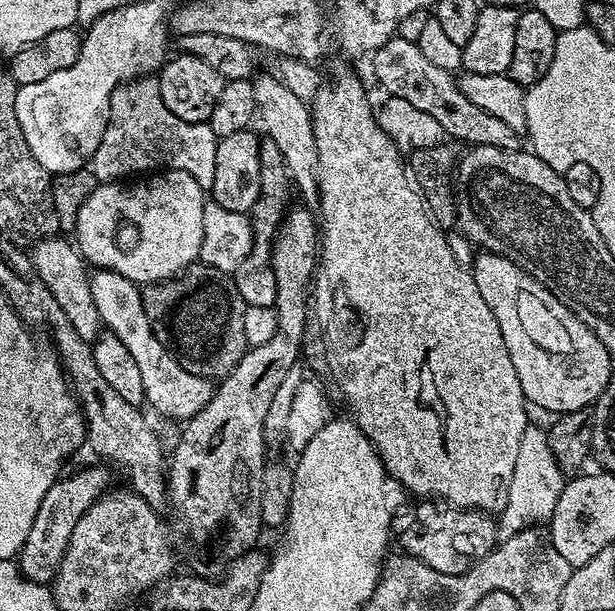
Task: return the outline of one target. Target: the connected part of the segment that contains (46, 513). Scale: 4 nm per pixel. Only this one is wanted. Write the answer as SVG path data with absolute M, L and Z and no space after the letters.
M83 468L72 476L66 476L49 486L45 498L41 498L37 518L33 518L33 526L29 529L29 538L25 538L17 557L19 570L35 584L46 585L55 579L59 560L65 554L76 520L84 516L109 488L107 476L99 468Z

